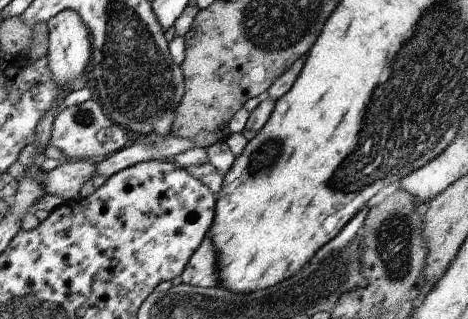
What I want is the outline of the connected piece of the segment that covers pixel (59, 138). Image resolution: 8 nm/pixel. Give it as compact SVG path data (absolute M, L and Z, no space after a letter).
M91 99L64 109L55 120L51 130L51 144L62 151L64 159L101 160L128 145L133 136L124 127L108 119L101 104Z

